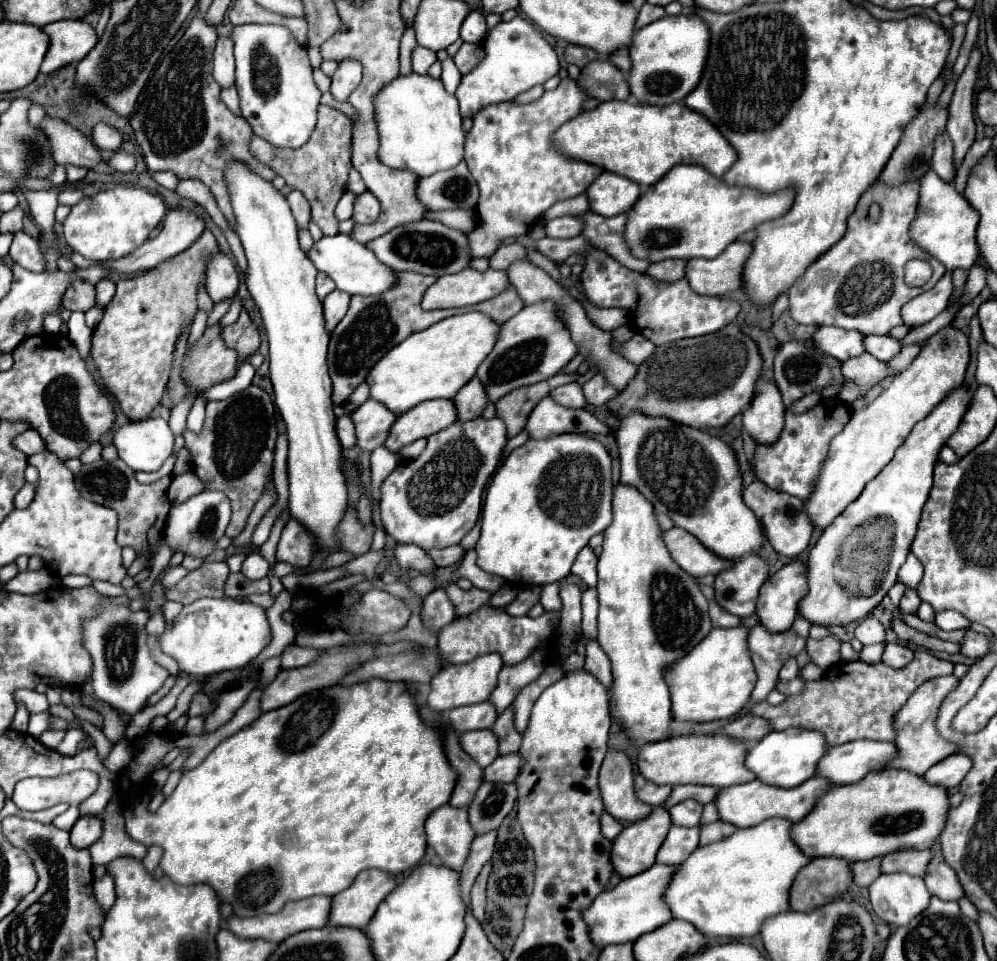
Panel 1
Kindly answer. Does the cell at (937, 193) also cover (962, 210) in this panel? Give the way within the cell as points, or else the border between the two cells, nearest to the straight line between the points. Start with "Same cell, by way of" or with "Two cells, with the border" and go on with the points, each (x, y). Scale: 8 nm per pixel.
Same cell, by way of (950, 198)

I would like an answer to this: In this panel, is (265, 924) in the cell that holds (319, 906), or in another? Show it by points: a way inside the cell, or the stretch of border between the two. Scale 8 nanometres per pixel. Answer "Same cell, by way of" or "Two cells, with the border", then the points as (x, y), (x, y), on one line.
Same cell, by way of (293, 916)

